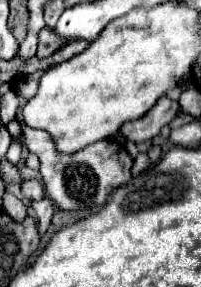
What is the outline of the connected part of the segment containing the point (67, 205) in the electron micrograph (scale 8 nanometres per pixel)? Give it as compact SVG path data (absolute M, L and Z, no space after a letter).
M17 112L17 120L23 130L23 144L29 152L35 152L41 160L41 176L45 184L45 192L53 200L53 204L63 212L77 212L77 210L97 210L101 208L113 190L129 182L131 178L131 166L133 158L127 154L127 150L113 138L99 140L75 154L59 154L55 150L55 140L51 134L45 134L45 130L35 130L23 124Z

